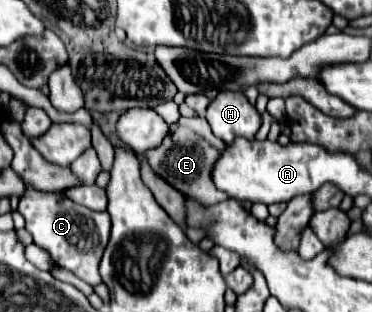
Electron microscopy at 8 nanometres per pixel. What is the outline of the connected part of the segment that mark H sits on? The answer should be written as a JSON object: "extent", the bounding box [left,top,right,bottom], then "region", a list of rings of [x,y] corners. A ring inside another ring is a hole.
{"extent":[207,91,263,143],"region":[[[221,91],[207,107],[207,121],[213,133],[231,143],[235,137],[253,139],[259,131],[263,117],[239,91]]]}

